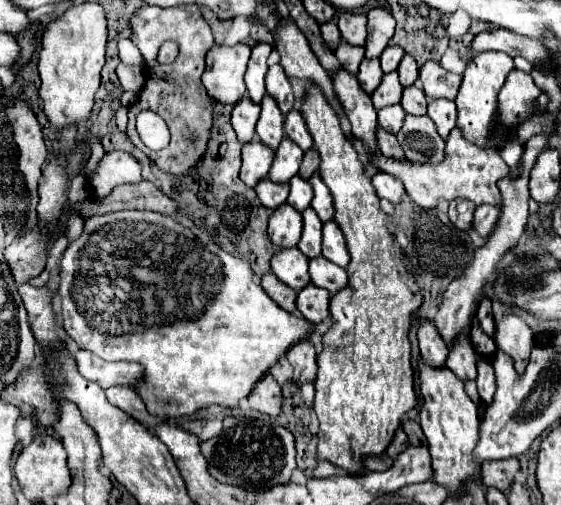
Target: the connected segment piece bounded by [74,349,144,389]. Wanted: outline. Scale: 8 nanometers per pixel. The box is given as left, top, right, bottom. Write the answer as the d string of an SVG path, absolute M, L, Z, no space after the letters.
M78 349L74 353L74 359L78 363L80 375L86 377L88 381L98 383L102 389L108 389L114 385L136 387L144 381L144 369L140 369L140 365L136 363L126 363L126 361L108 363L84 349Z

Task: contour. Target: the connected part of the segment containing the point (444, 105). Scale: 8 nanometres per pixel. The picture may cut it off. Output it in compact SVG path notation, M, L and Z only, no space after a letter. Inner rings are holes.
M448 99L428 101L428 117L436 123L440 137L446 139L448 133L456 127L456 103Z

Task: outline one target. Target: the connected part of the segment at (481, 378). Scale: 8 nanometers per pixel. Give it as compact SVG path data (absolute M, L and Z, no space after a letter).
M484 357L478 363L478 379L476 379L476 383L478 383L478 393L480 393L482 401L492 403L492 397L496 393L496 377L494 377L494 369L492 369L490 361L484 359Z

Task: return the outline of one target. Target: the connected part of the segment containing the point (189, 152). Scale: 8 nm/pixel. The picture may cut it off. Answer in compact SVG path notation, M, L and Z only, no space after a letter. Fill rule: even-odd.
M144 5L132 17L132 31L134 31L132 43L140 49L140 53L144 55L144 61L146 61L146 85L140 91L138 103L134 103L130 107L126 133L128 133L130 141L138 149L142 149L150 157L150 161L154 161L162 171L168 171L174 175L186 173L188 169L192 169L198 163L198 159L206 151L206 143L210 139L214 101L208 97L200 77L204 73L206 51L208 51L208 47L214 45L212 31L196 5L180 5L180 7L168 7L168 9ZM164 41L176 41L178 49L180 49L176 61L170 65L160 65L156 61L158 49ZM138 111L154 111L168 123L172 139L166 149L152 151L140 141L138 131L136 131Z

